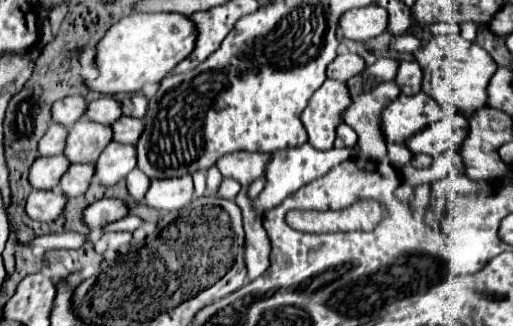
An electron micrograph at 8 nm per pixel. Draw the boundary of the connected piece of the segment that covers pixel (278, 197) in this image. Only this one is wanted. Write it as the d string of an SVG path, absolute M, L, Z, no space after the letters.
M342 123L338 127L338 133L336 133L336 147L352 147L352 149L330 149L330 151L318 151L314 149L310 143L304 143L302 147L294 147L294 149L284 149L284 151L276 151L272 153L268 165L266 165L266 185L262 189L262 193L252 201L254 205L254 211L258 215L266 213L268 209L272 209L274 205L280 205L280 201L284 201L292 191L300 189L302 185L322 177L326 171L330 171L334 165L346 161L346 159L352 159L352 157L358 157L358 149L354 147L356 145L356 133L352 127L348 127L346 123Z

